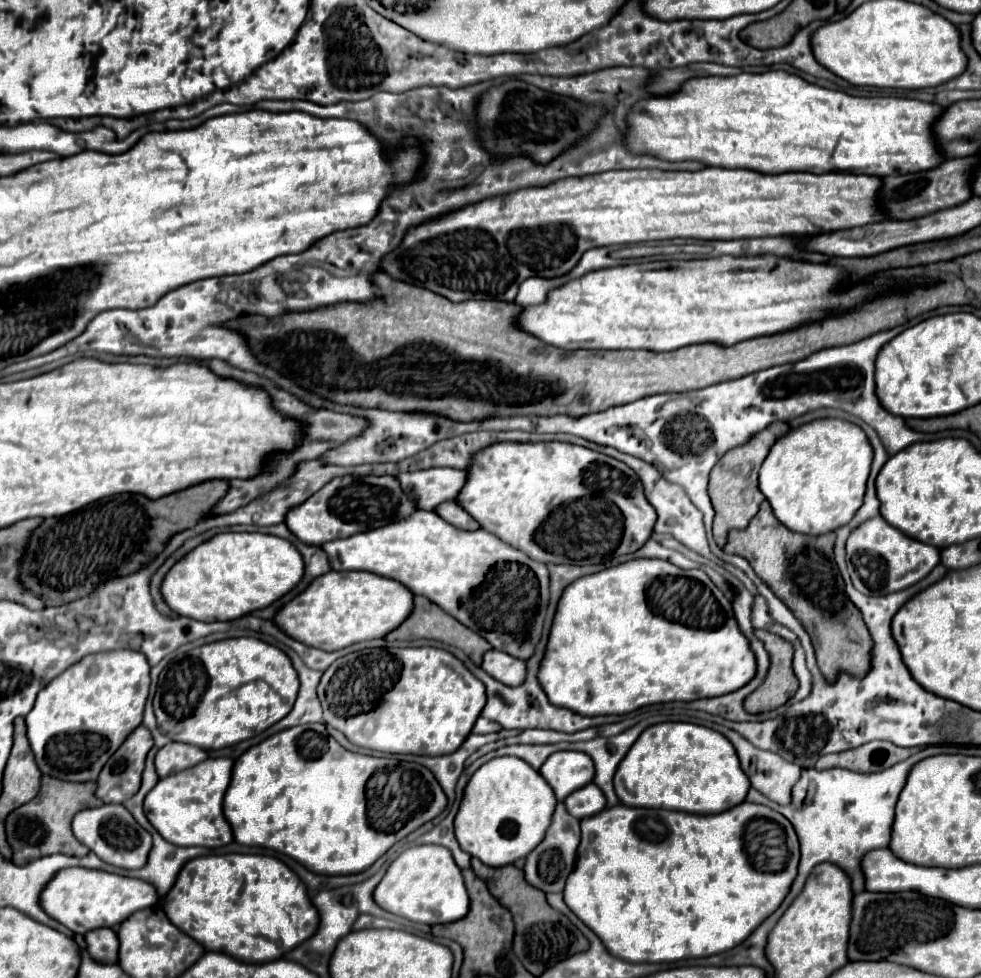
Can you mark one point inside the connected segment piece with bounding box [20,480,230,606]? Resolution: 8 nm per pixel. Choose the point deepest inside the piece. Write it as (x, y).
(128, 530)

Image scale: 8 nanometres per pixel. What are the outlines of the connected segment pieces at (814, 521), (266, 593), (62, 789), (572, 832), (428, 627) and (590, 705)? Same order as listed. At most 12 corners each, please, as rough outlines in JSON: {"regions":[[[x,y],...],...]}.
{"regions":[[[818,418],[778,438],[760,490],[786,528],[826,534],[862,506],[874,450]],[[228,532],[174,564],[180,616],[234,620],[302,576],[292,542]],[[42,776],[6,818],[16,866],[88,854],[70,822],[102,804],[94,782]],[[564,802],[540,846],[526,856],[526,880],[562,892],[574,870],[580,820]],[[424,596],[388,642],[426,638],[486,654],[492,646]],[[630,560],[558,604],[540,686],[584,716],[756,676],[704,570]]]}

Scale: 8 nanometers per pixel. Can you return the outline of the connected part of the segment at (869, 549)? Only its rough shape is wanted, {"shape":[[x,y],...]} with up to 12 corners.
{"shape":[[880,514],[846,542],[852,584],[868,596],[926,578],[940,548]]}

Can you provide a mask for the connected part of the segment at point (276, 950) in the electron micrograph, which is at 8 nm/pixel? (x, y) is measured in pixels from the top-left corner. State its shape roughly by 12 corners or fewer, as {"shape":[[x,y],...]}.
{"shape":[[260,854],[188,860],[160,906],[206,950],[282,958],[320,922]]}

